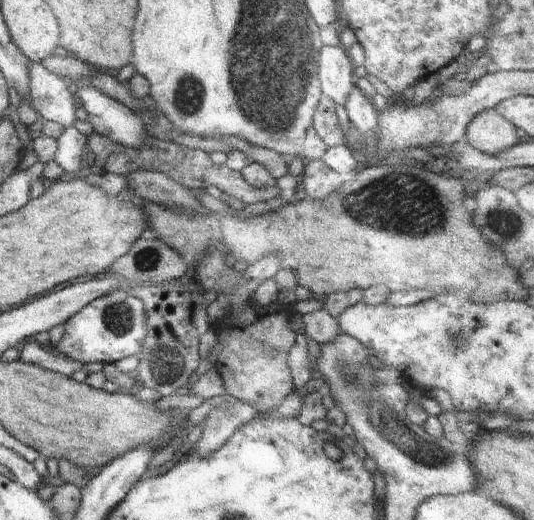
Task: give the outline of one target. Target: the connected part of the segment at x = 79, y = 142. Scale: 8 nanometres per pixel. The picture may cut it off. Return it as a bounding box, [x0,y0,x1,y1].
[55,126,88,177]

